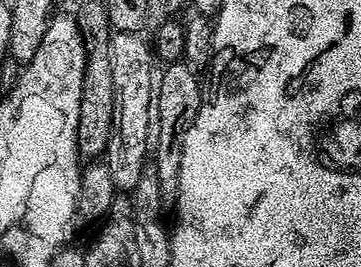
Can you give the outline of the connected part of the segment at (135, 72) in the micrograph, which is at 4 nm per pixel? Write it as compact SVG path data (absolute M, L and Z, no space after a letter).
M112 31L109 40L111 73L115 87L115 122L111 126L105 161L116 189L125 194L131 194L143 176L145 165L149 160L149 145L153 140L153 121L149 118L149 106L153 102L153 78L151 82L153 48L141 37L139 32Z

